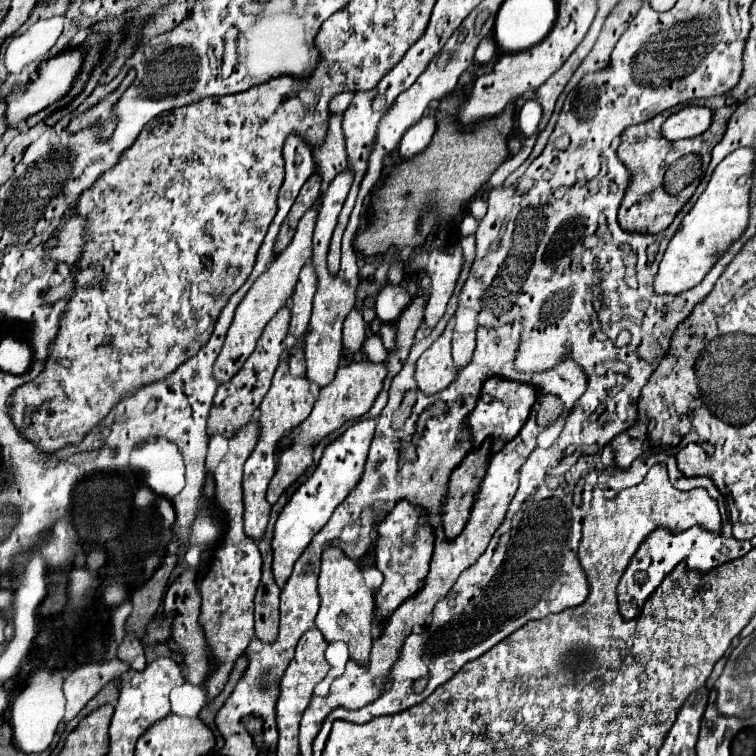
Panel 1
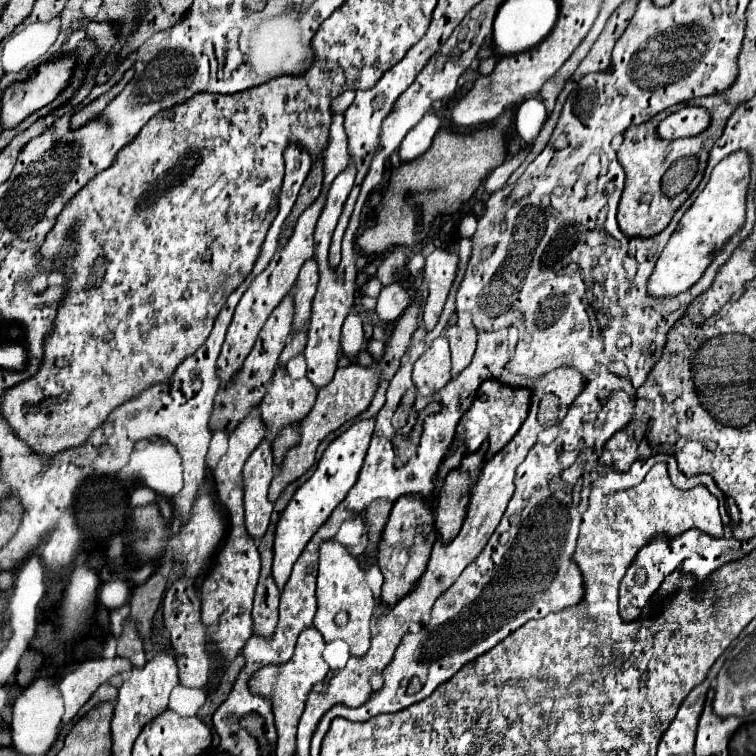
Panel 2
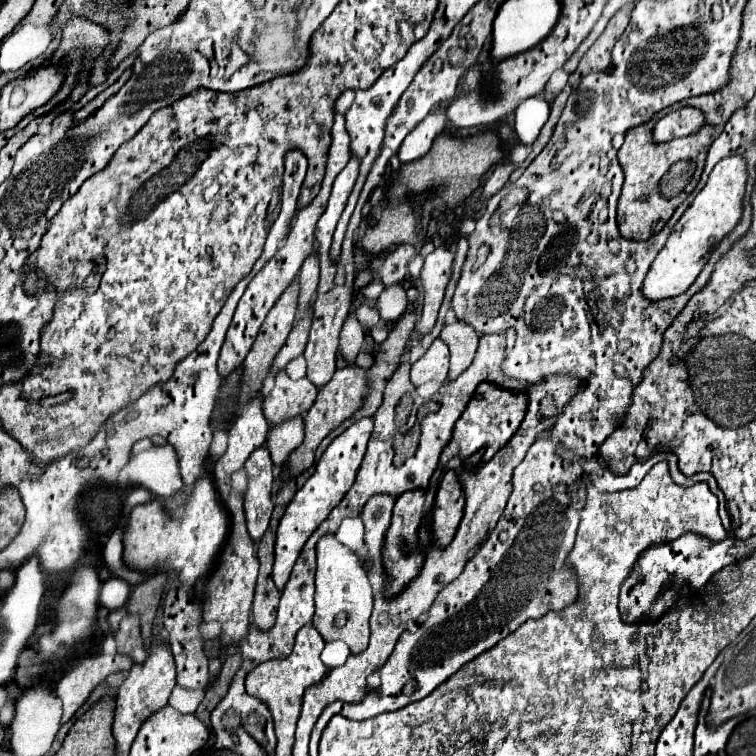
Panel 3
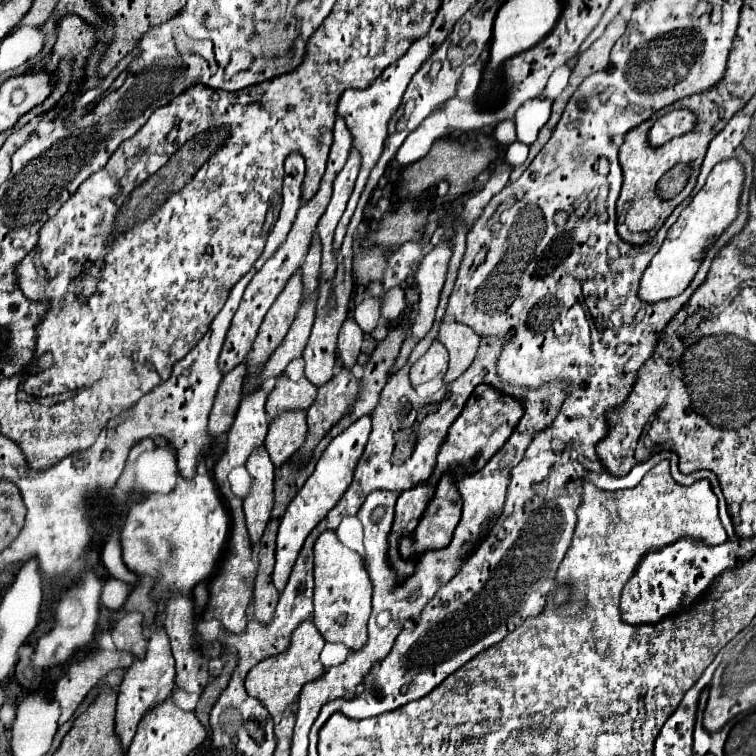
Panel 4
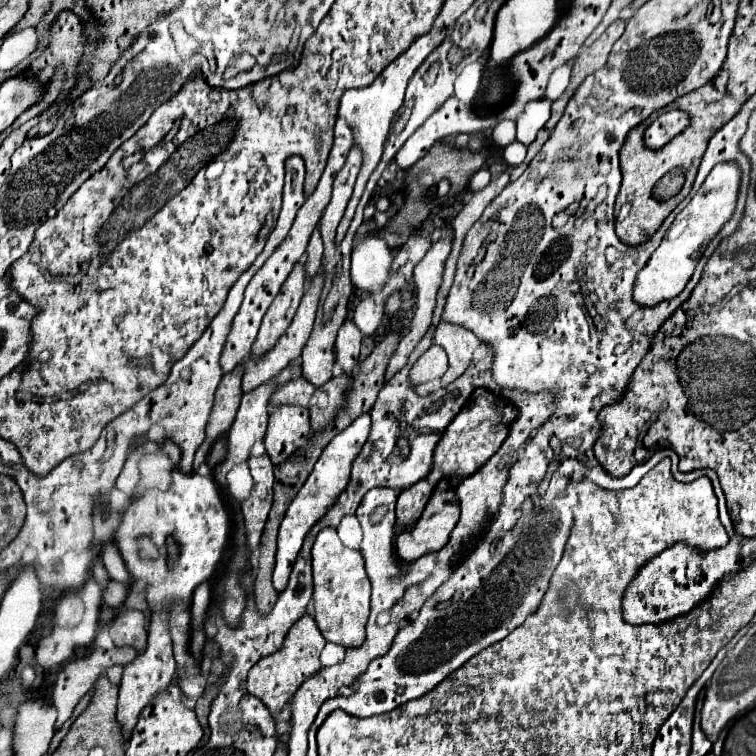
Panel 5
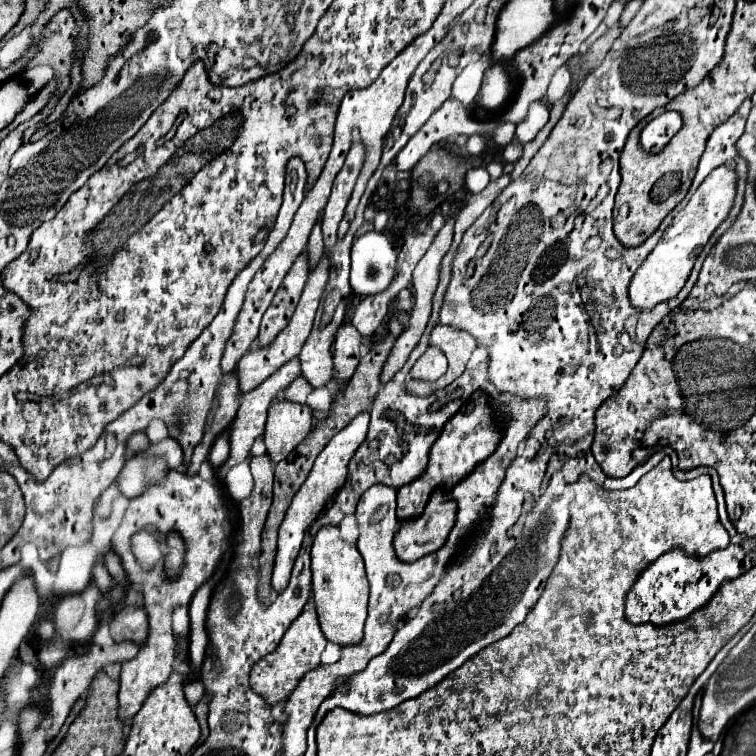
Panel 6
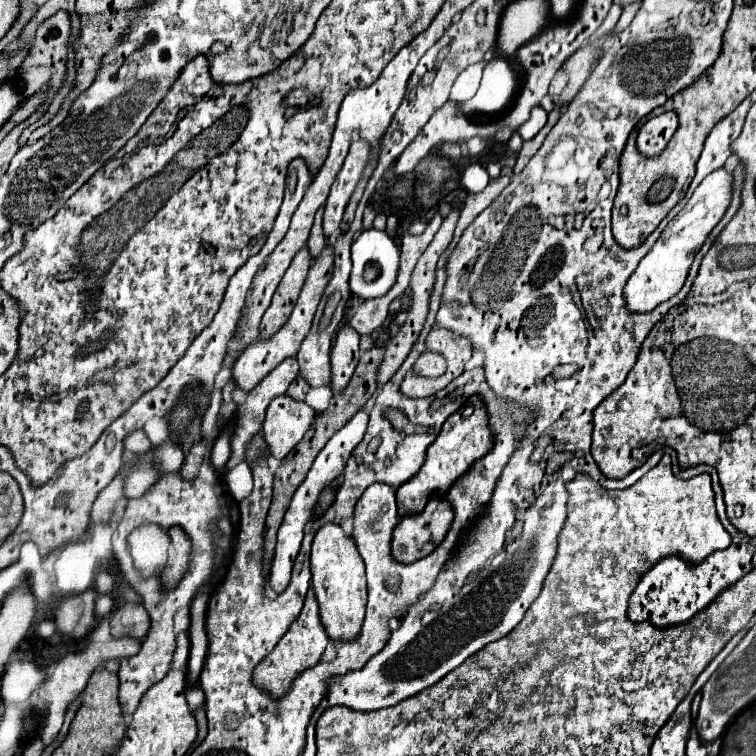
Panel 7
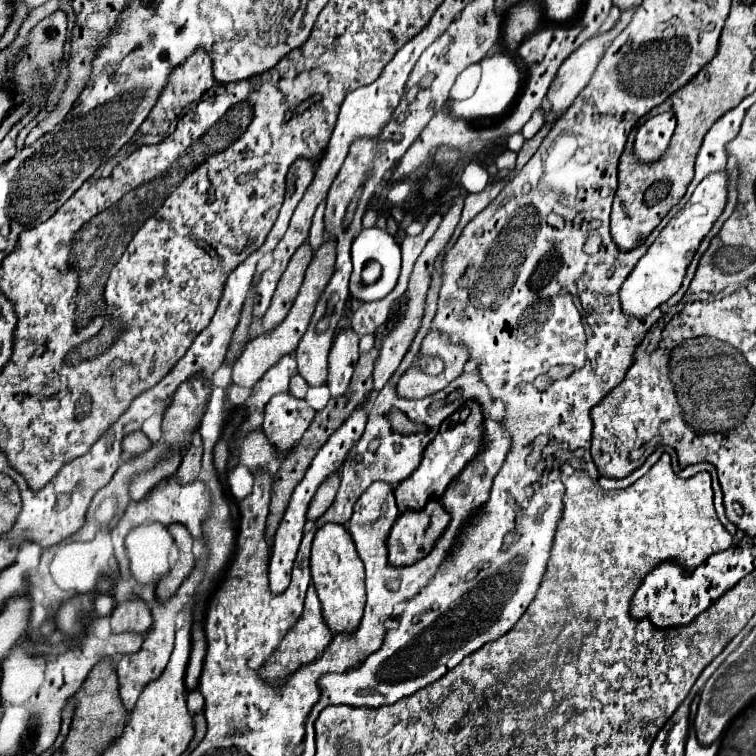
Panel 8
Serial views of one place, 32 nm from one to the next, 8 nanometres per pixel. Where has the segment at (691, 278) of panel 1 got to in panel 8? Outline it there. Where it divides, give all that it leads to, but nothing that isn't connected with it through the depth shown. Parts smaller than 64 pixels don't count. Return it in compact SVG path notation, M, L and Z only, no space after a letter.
M714 172L706 176L686 202L686 206L666 224L660 236L652 242L648 252L638 260L628 278L620 288L620 308L624 316L648 316L654 308L664 304L670 296L674 296L684 280L686 268L702 242L702 238L710 232L716 218L722 214L726 206L726 172Z

